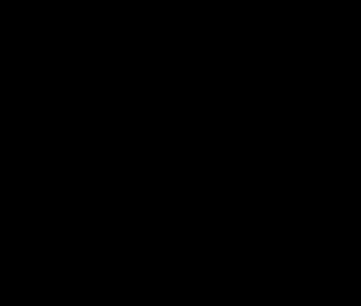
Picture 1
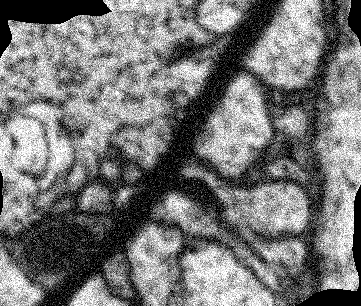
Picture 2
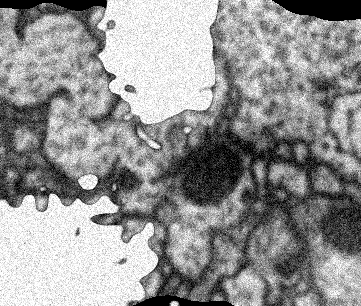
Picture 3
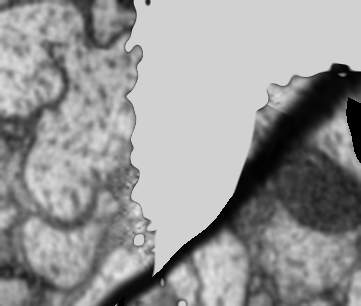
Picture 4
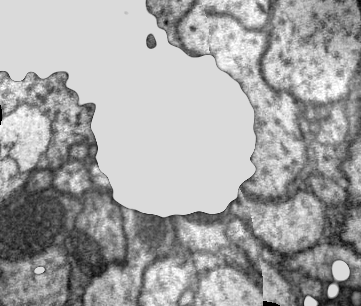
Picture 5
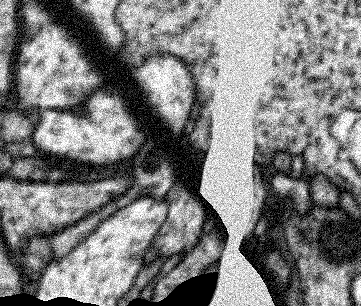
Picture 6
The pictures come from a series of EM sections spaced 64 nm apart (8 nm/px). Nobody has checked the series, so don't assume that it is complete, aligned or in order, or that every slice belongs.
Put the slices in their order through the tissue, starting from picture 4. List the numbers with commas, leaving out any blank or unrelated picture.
4, 5, 2, 3, 6

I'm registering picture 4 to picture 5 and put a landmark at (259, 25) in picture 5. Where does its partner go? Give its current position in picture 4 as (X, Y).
(101, 40)

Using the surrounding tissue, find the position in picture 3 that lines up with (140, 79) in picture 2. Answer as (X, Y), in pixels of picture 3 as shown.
(267, 62)

